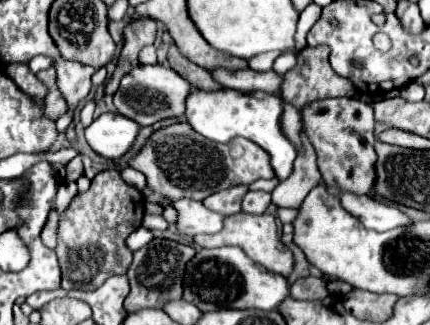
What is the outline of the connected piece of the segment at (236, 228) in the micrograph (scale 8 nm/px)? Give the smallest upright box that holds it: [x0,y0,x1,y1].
[193,213,293,277]

